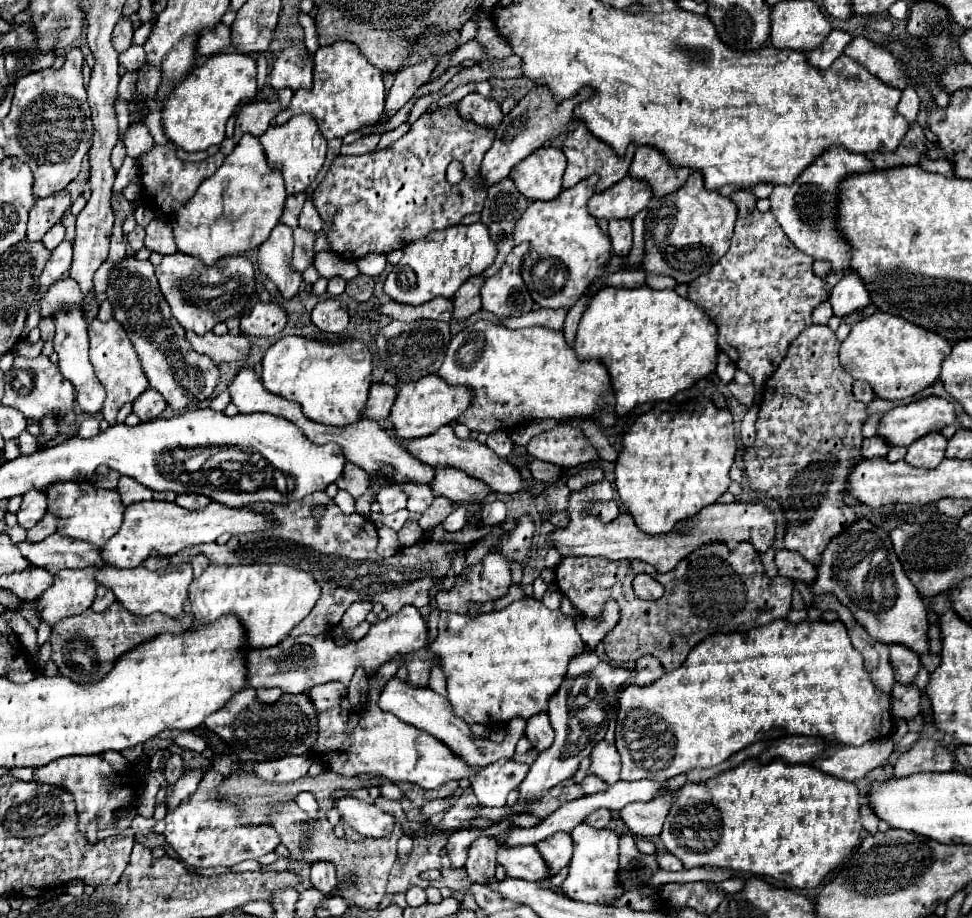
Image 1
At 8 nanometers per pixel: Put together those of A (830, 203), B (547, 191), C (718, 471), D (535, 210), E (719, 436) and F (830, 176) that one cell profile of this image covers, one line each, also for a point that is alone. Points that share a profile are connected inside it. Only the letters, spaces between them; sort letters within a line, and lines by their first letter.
A F
B
C E
D

